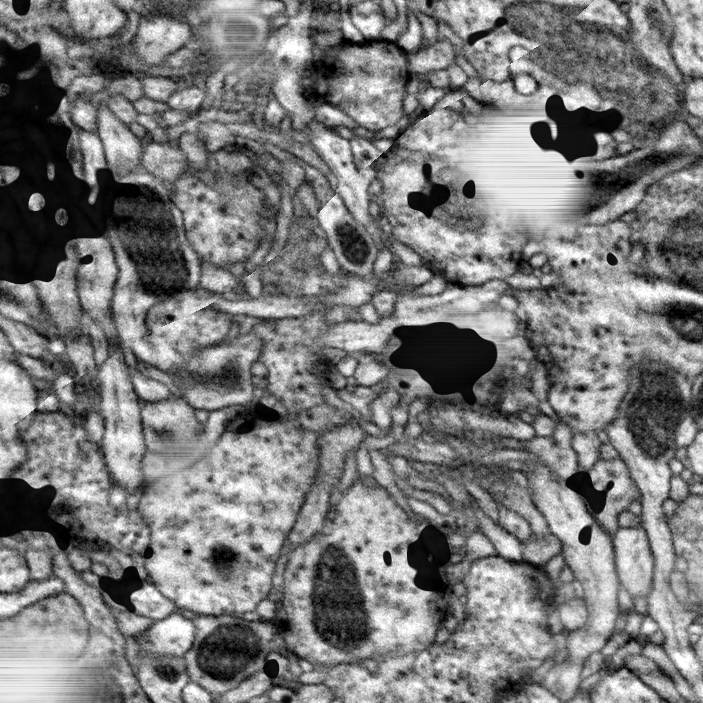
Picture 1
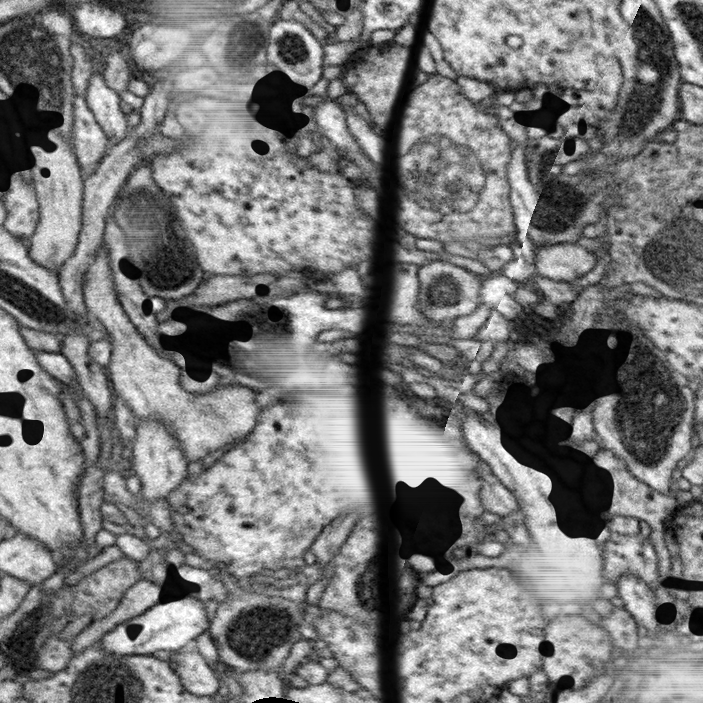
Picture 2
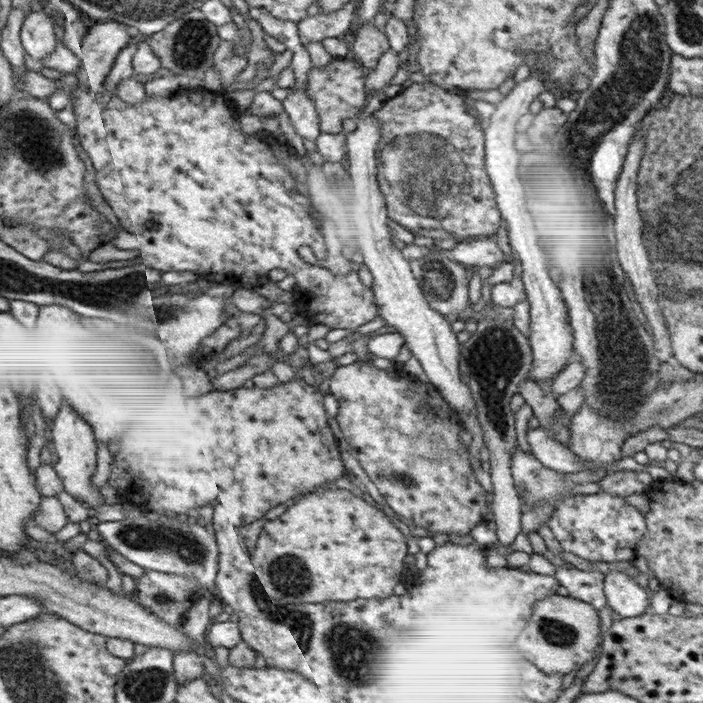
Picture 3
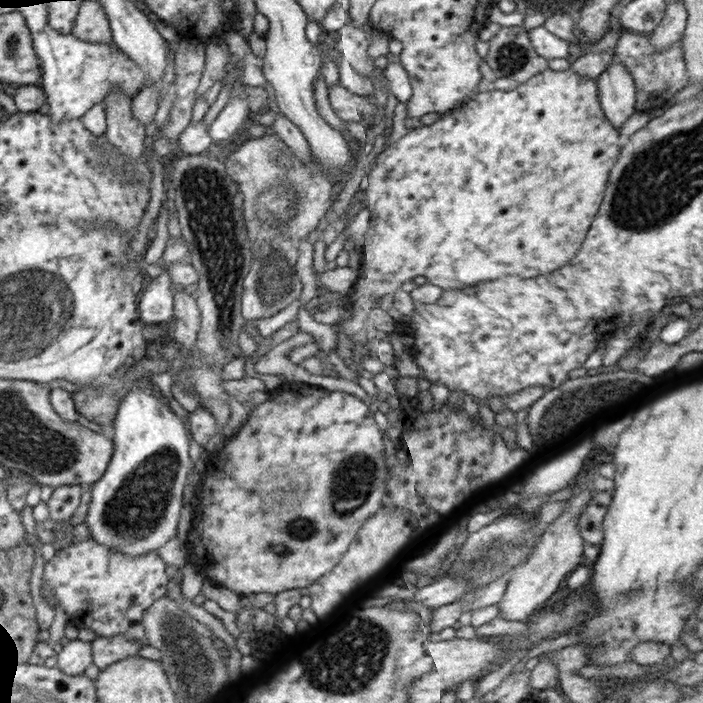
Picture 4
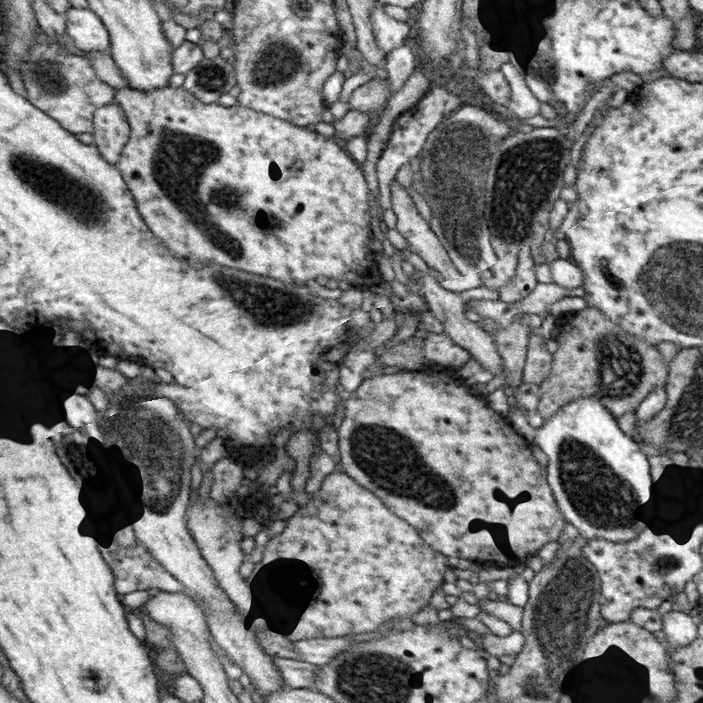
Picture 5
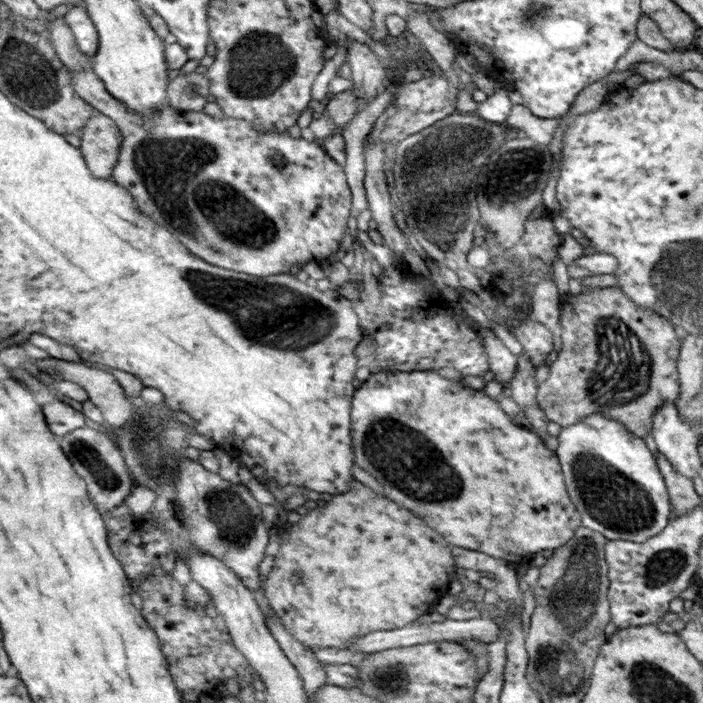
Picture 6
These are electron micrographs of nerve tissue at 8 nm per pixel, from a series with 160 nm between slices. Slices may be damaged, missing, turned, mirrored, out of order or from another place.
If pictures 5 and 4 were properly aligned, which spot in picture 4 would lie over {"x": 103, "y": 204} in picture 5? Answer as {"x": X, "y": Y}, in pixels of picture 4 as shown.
{"x": 639, "y": 186}

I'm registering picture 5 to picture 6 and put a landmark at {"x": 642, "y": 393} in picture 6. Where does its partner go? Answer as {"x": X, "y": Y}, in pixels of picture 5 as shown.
{"x": 630, "y": 397}

